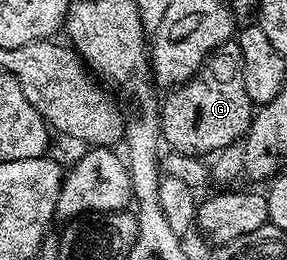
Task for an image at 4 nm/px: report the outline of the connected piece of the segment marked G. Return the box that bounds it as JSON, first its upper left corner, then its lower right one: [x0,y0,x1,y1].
[159,42,255,157]

